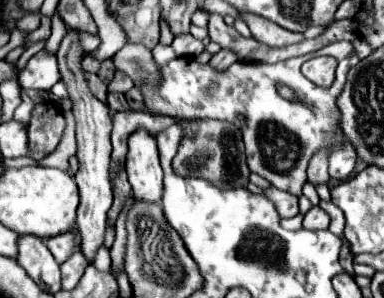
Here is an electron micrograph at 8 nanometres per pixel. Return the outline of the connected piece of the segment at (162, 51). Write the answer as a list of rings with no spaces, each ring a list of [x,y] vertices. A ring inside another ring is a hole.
[[[157,43],[157,45],[153,47],[153,59],[155,59],[159,65],[169,63],[173,57],[175,57],[175,51],[173,51],[173,47],[171,47],[171,45]]]

